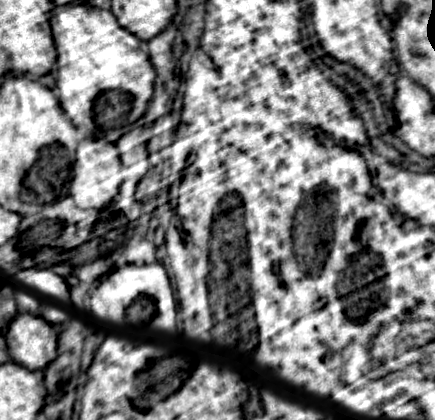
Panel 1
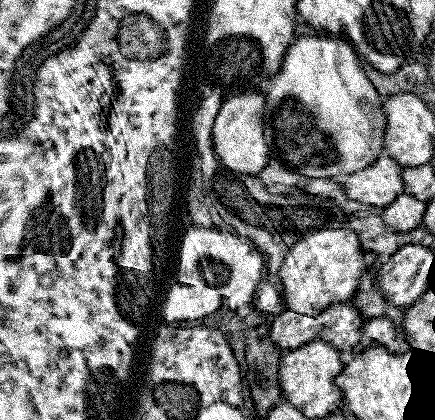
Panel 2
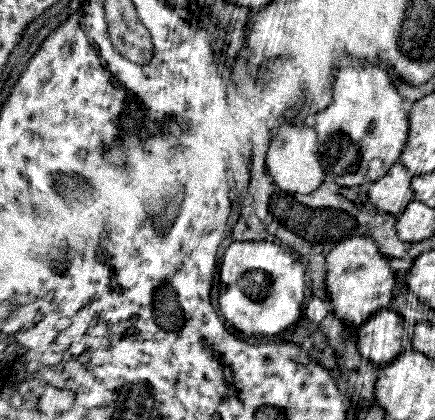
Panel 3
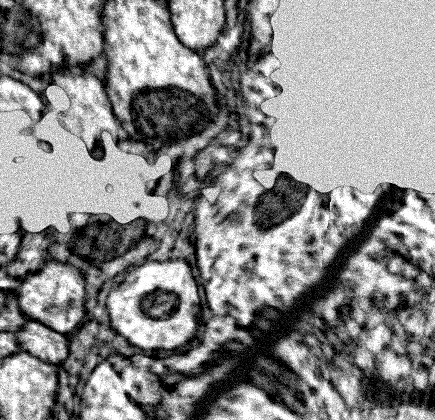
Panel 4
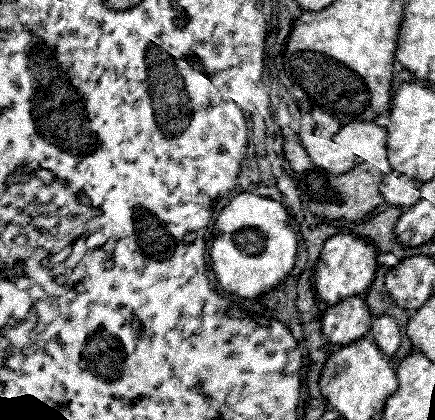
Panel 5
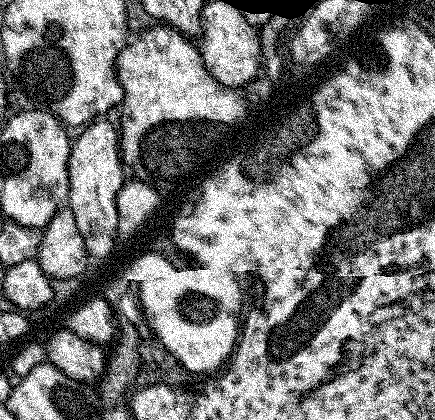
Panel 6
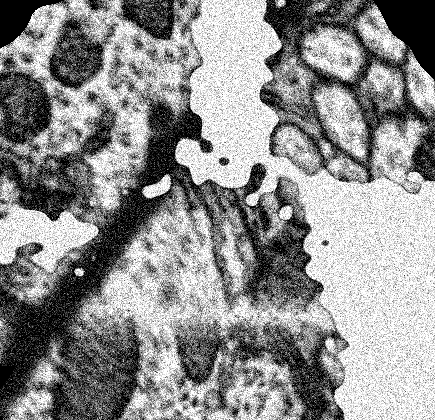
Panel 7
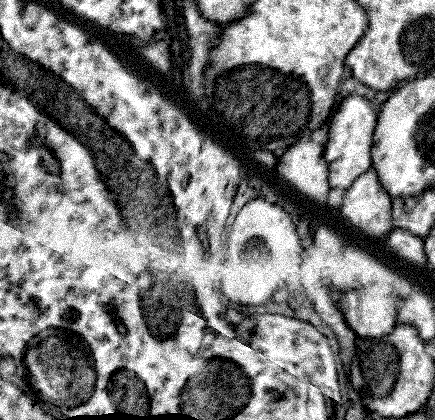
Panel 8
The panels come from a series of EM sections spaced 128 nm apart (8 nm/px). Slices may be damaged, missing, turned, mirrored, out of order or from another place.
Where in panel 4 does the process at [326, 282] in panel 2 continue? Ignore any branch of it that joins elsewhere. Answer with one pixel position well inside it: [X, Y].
[52, 300]

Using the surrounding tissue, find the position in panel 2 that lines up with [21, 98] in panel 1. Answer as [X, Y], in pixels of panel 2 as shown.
[332, 51]

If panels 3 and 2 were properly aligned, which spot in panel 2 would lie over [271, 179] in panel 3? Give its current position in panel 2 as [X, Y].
[218, 157]

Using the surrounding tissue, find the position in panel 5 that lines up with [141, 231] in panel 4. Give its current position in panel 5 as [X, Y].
[297, 174]

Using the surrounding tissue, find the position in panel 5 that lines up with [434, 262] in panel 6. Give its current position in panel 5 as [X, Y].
[25, 151]

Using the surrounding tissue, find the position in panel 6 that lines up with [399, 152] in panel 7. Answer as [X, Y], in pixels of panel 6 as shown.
[35, 197]

